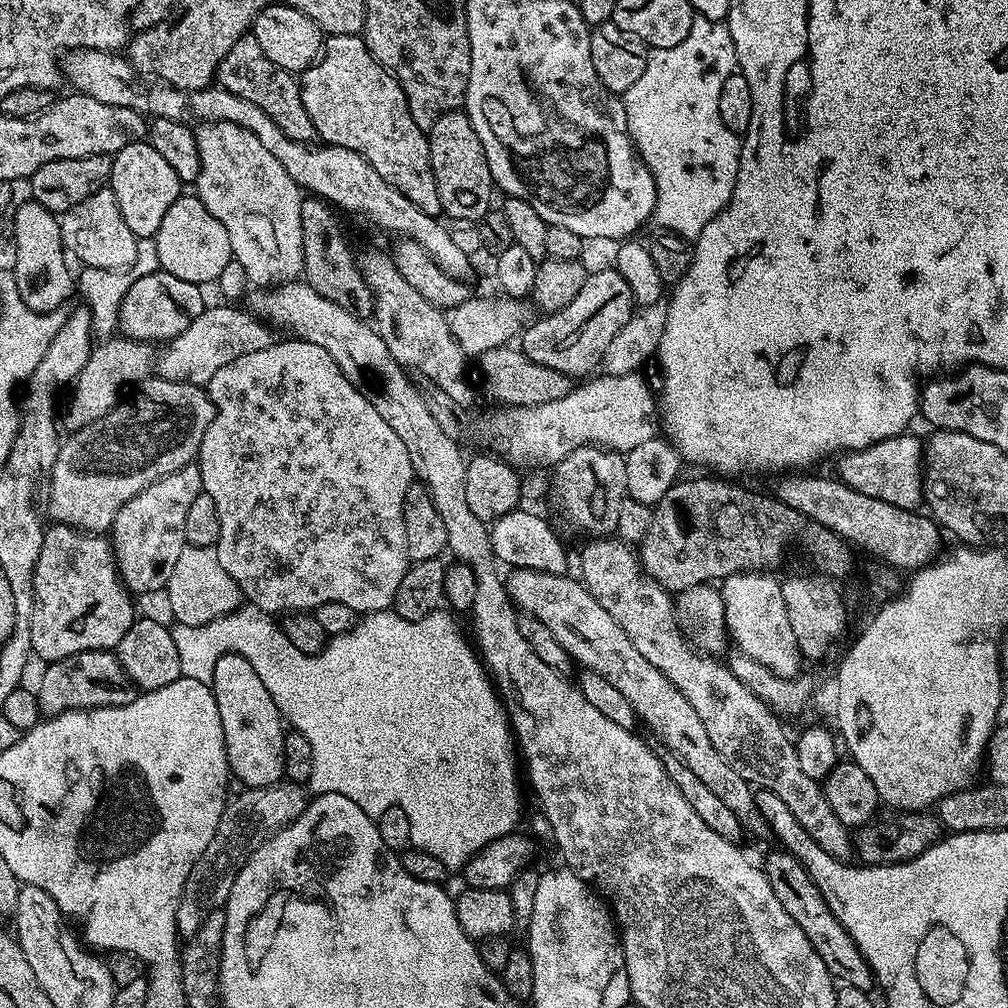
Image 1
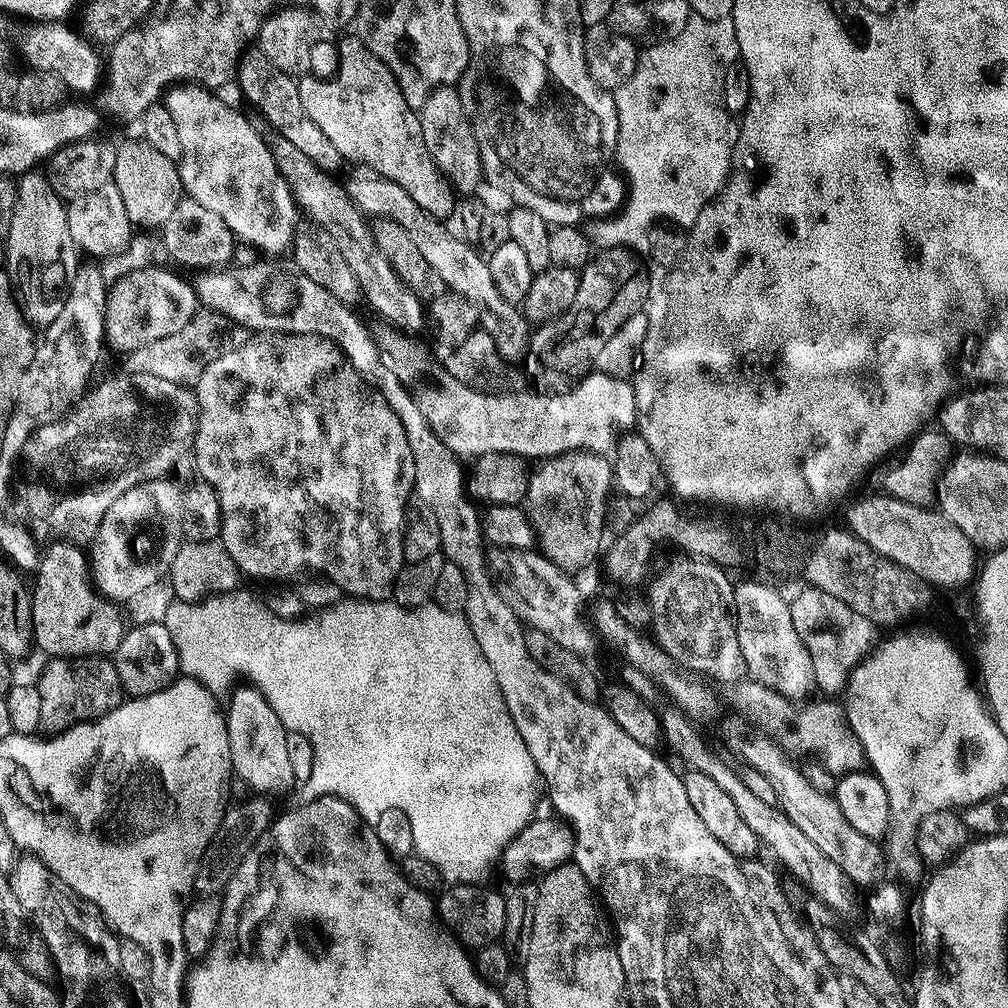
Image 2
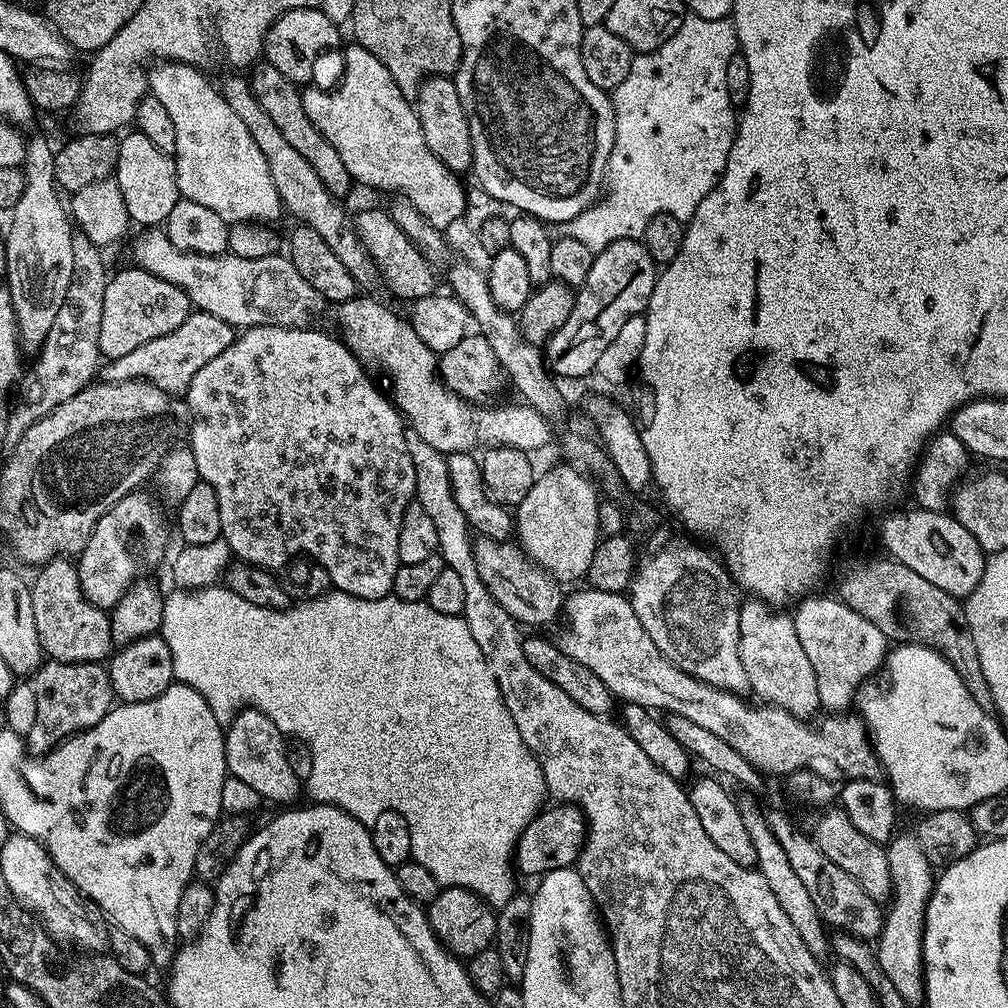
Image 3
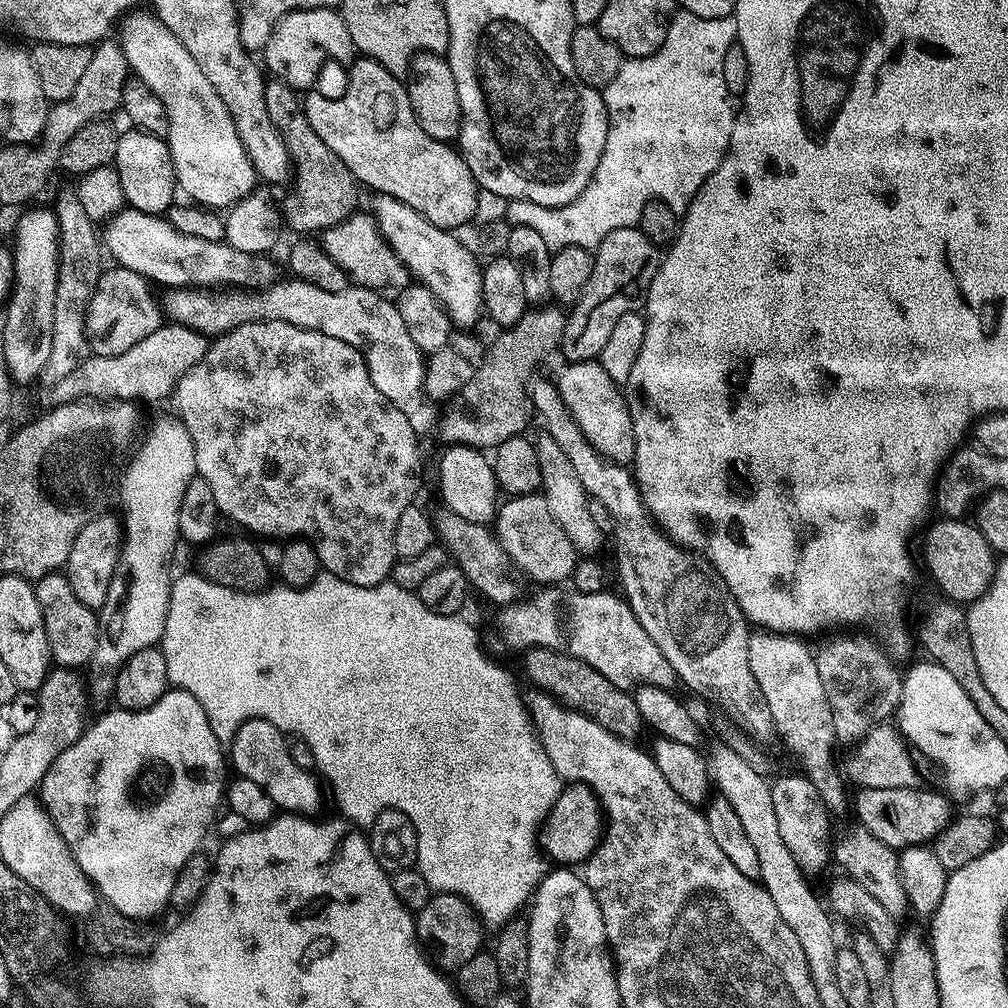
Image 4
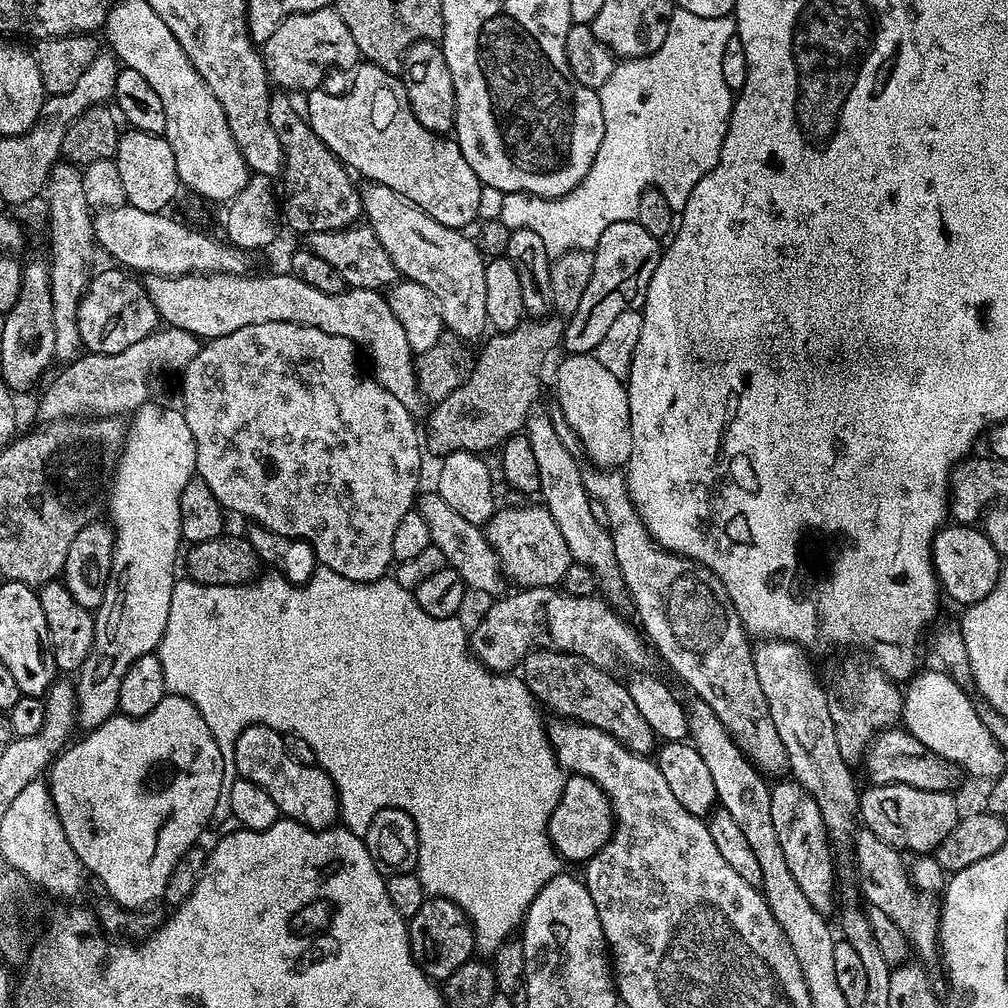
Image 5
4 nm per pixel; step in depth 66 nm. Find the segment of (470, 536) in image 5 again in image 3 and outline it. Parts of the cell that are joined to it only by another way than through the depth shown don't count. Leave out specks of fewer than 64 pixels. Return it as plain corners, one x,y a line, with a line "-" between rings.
477,535
472,545
472,550
474,552
474,562
478,564
478,578
482,578
482,582
486,582
486,590
490,590
490,594
494,594
496,601
521,625
548,624
555,616
557,619
557,581
549,576
543,568
539,568
537,564
532,563
532,561
524,555
524,550
520,547
519,543
513,542
511,539
495,540
489,536

